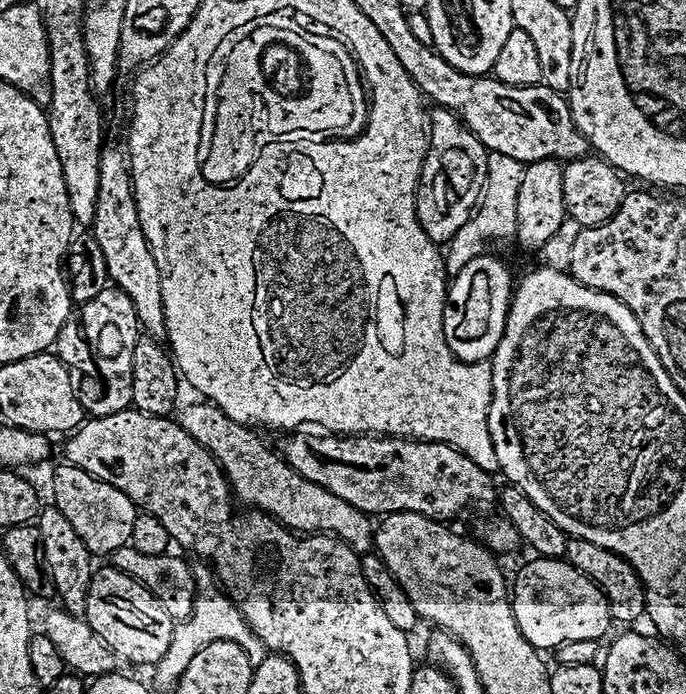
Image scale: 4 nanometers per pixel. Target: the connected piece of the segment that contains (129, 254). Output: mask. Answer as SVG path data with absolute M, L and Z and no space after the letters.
M105 151L100 157L100 181L98 182L98 202L90 225L91 235L96 237L98 246L106 258L109 281L121 292L125 292L134 304L137 325L144 328L149 337L165 335L164 303L158 262L152 257L152 247L140 229L140 219L136 209L136 195L132 192L132 175L123 155Z

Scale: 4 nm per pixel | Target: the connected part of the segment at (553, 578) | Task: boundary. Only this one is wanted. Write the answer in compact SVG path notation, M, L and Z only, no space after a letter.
M532 558L528 565L516 576L516 584L511 585L510 599L512 602L512 616L521 634L537 650L549 648L555 650L560 644L578 642L579 640L603 641L608 632L610 613L608 600L604 591L586 574L579 572L573 564L564 558Z

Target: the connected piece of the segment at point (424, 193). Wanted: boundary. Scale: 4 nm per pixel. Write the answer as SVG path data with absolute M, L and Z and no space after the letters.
M437 107L435 111L433 116L431 113L428 124L428 152L424 155L424 165L420 168L420 184L416 188L416 220L429 240L448 242L459 228L466 226L466 222L480 203L488 173L489 151L455 112L449 112L447 108L442 107Z

